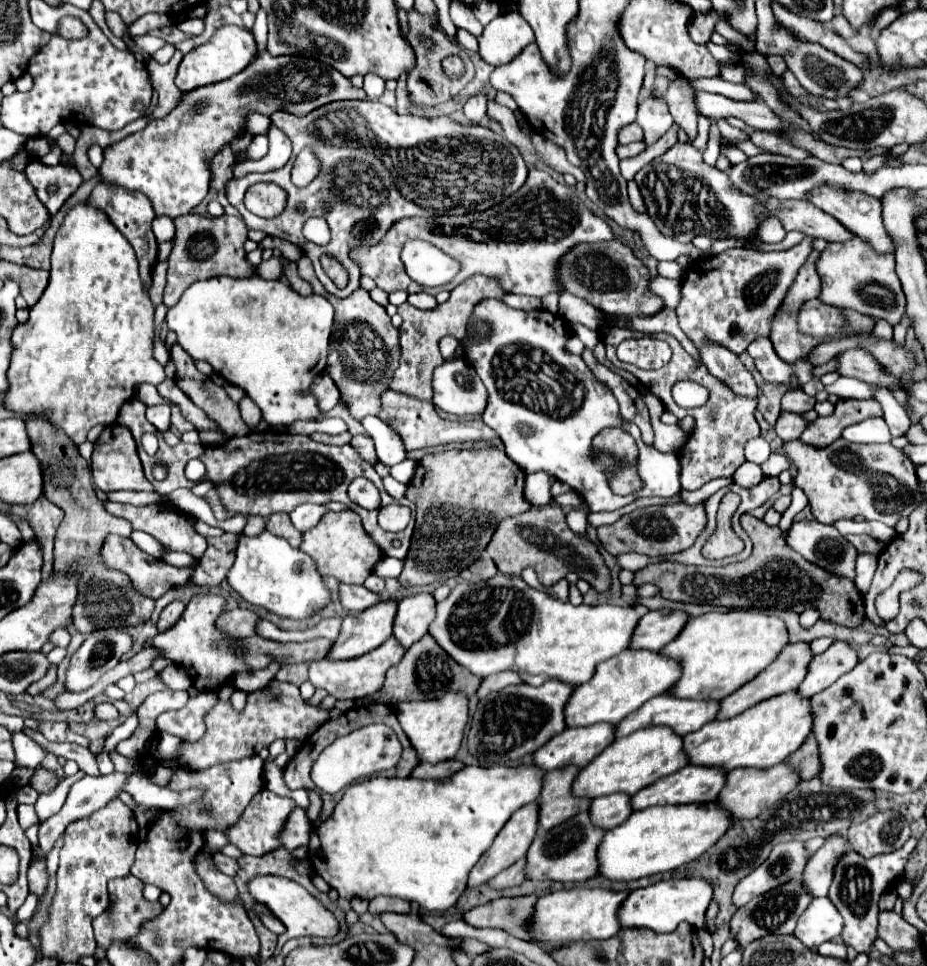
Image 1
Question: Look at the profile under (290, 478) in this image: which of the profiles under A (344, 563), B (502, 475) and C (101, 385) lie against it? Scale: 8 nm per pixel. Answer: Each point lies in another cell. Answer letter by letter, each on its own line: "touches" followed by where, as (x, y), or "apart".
A: touches (365, 530)
B: touches (408, 548)
C: touches (120, 408)

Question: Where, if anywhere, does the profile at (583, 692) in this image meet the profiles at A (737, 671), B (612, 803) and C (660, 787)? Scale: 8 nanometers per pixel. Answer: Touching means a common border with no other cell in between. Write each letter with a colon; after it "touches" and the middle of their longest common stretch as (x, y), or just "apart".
A: touches (679, 667)
B: apart
C: apart

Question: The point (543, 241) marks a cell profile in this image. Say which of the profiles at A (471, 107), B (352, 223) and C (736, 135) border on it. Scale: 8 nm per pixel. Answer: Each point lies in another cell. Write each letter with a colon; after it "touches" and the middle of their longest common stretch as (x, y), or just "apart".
A: apart
B: touches (391, 226)
C: apart

